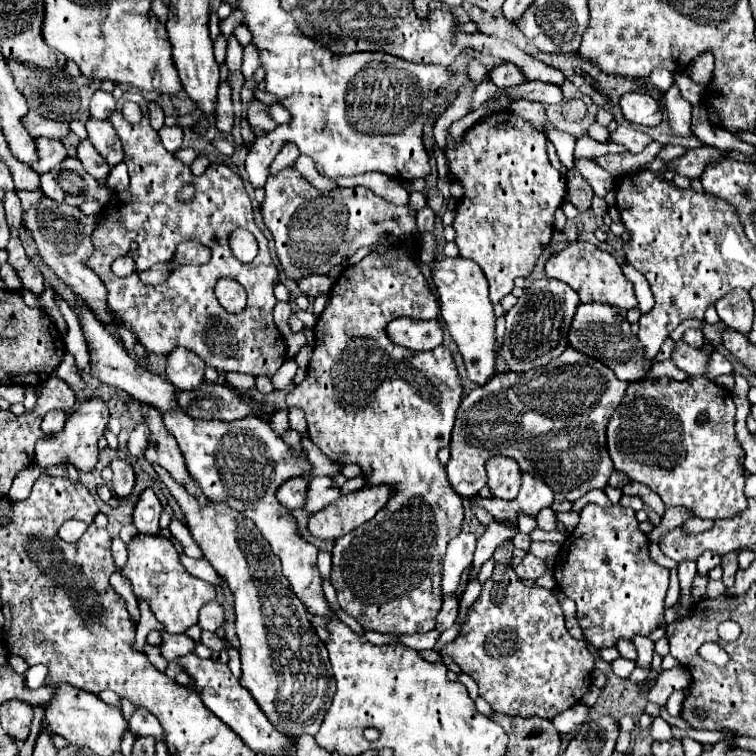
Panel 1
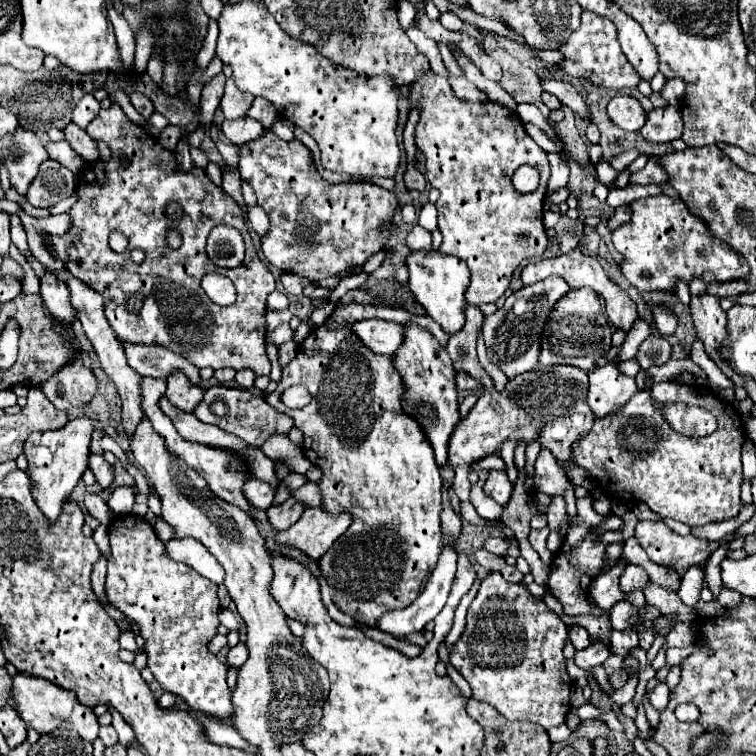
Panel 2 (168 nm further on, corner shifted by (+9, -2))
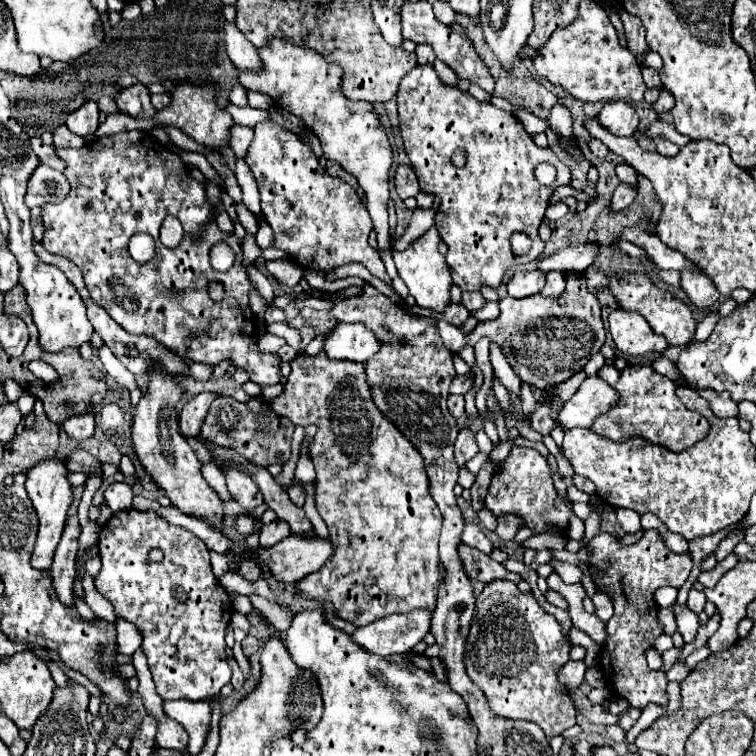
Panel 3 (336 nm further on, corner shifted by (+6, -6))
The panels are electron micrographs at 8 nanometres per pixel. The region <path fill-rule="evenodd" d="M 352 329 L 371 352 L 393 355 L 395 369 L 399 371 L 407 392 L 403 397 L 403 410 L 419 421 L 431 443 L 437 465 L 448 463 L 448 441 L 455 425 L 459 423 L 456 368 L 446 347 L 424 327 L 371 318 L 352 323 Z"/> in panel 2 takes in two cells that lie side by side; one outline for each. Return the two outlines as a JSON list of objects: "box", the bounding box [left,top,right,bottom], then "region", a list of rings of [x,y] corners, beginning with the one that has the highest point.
[{"box":[352,318,405,356],"region":[[[371,318],[352,323],[352,329],[363,344],[375,354],[392,356],[405,341],[405,325]]]},{"box":[393,324,459,465],"region":[[[406,324],[405,341],[393,353],[395,369],[399,371],[407,392],[403,397],[403,410],[419,421],[431,443],[437,465],[448,463],[448,441],[455,425],[459,423],[459,402],[457,402],[456,368],[446,347],[424,327]]]}]

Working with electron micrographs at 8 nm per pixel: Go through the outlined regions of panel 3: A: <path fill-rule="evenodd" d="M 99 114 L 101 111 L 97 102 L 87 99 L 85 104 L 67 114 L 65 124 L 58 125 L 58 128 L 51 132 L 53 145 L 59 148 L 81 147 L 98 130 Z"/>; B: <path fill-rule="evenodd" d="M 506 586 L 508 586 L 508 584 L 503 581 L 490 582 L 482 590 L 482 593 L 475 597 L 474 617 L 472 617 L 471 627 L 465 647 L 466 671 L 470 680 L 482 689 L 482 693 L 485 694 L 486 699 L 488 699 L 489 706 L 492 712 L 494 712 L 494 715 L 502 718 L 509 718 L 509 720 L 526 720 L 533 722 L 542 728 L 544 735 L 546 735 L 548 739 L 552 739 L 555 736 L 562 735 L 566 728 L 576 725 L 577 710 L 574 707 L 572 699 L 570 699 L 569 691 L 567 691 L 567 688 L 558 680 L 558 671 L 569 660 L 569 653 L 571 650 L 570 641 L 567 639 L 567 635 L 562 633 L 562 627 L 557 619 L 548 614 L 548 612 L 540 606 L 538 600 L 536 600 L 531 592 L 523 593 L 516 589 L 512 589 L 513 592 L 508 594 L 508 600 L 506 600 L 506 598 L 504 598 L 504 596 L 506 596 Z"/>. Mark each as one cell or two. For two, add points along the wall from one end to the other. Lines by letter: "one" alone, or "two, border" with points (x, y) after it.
A: two, border (64, 125), (75, 134), (85, 140)
B: one

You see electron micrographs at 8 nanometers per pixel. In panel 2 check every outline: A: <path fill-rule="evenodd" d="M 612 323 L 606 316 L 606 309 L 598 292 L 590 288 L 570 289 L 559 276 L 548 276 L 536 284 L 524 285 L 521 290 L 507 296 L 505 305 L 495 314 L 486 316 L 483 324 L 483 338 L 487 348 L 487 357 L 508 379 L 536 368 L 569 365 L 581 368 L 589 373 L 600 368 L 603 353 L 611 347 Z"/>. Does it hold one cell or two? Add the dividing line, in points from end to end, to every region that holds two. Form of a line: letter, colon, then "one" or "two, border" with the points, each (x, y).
A: two, border (569, 288), (554, 305), (554, 309), (542, 330), (540, 354), (537, 362), (539, 367)

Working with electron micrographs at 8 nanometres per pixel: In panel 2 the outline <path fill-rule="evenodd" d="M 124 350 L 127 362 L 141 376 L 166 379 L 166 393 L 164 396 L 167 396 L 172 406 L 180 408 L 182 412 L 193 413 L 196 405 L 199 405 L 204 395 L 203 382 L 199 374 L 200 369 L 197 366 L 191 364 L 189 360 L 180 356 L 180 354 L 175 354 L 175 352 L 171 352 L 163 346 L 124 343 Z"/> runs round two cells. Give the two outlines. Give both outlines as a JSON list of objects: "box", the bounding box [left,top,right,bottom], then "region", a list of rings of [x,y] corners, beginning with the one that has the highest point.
[{"box":[124,343,203,386],"region":[[[124,343],[127,362],[143,377],[164,378],[171,371],[181,370],[195,386],[203,386],[199,368],[189,360],[163,346]]]},{"box":[166,370,203,413],"region":[[[181,370],[171,371],[166,377],[166,393],[169,402],[182,412],[193,413],[196,405],[203,399],[203,386],[195,386]]]}]

